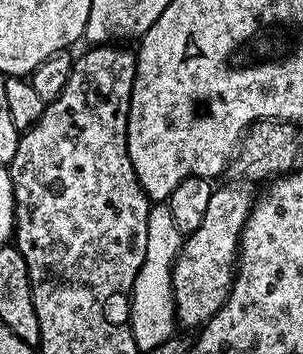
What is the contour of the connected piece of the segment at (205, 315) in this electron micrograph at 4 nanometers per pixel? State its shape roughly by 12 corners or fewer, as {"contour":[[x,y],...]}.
{"contour":[[218,184],[173,264],[178,326],[227,303],[248,184]]}

